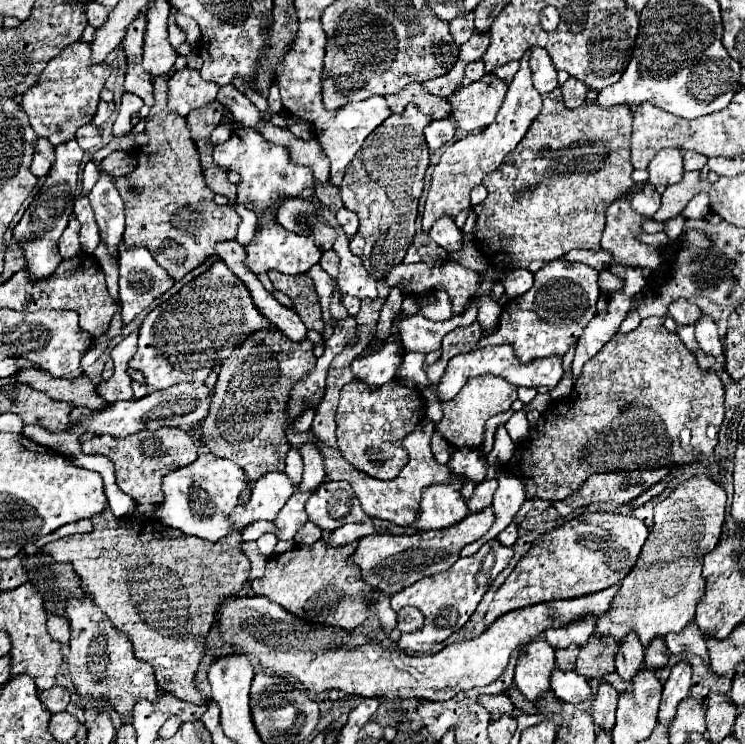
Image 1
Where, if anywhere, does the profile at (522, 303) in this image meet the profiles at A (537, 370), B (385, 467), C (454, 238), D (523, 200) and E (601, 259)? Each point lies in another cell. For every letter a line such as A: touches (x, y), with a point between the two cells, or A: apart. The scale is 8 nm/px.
A: touches (517, 355)
B: apart
C: apart
D: touches (548, 263)
E: touches (581, 262)

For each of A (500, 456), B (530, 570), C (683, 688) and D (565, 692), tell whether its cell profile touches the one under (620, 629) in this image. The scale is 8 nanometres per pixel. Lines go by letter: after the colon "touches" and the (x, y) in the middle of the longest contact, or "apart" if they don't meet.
A: apart
B: touches (637, 557)
C: apart
D: apart

